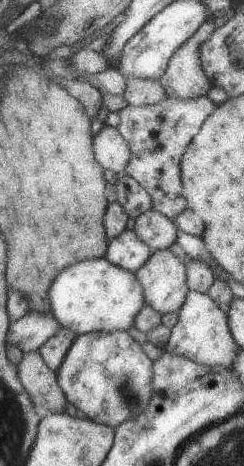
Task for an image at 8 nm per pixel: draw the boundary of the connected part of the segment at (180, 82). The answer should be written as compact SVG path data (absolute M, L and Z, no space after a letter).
M206 19L169 57L167 67L157 79L167 97L192 100L206 95L210 83L197 57L201 41L209 39L209 33L215 29L215 19Z

